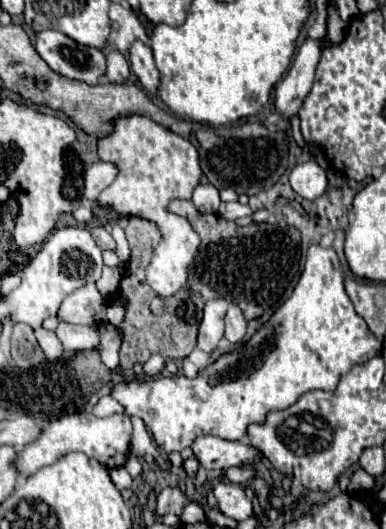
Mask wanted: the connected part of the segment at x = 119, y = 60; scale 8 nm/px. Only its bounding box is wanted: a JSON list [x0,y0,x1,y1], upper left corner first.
[104,50,130,82]

